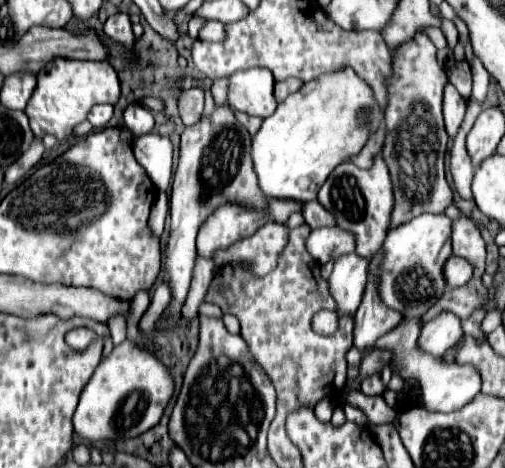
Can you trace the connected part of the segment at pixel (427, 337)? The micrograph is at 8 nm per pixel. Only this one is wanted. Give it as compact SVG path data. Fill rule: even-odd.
M439 312L435 320L429 320L423 326L419 346L431 356L443 356L449 348L453 348L463 336L461 320L451 316L451 312Z

